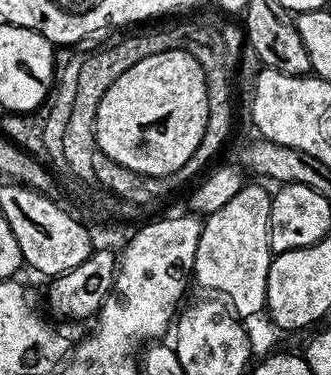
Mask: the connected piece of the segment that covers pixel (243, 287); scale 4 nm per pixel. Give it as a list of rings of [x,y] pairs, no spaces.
[[[242,185],[239,193],[235,193],[235,197],[231,197],[231,201],[227,201],[227,205],[223,205],[223,209],[207,216],[201,229],[199,249],[195,253],[195,261],[193,262],[192,278],[197,279],[198,285],[205,290],[205,293],[216,293],[218,296],[226,295],[226,297],[221,297],[224,297],[228,306],[241,317],[262,314],[265,311],[267,273],[271,258],[269,222],[271,221],[272,204],[273,196],[268,190],[265,192],[261,187]]]

